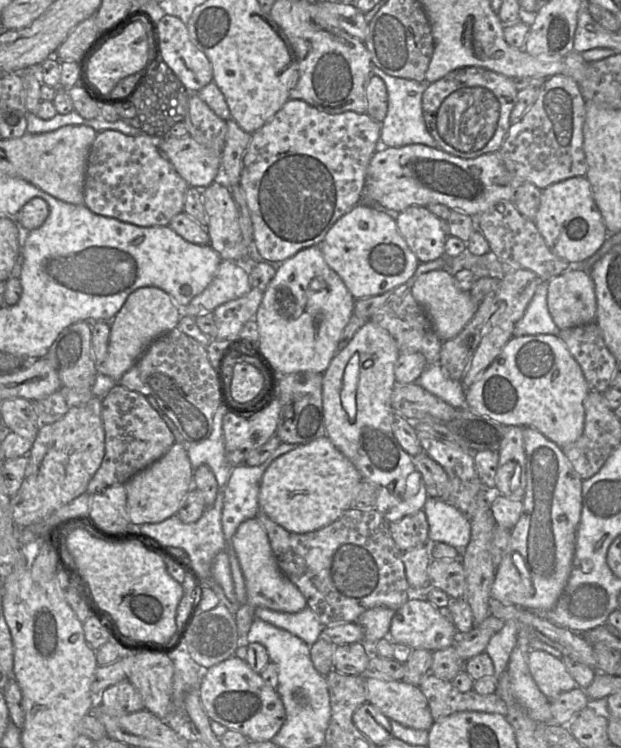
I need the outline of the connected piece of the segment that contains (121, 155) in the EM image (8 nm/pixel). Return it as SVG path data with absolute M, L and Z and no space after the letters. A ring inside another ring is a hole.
M113 130L97 133L87 157L84 182L84 205L91 212L140 227L168 226L177 214L184 211L188 188L187 182L162 154L154 138L144 133L129 136Z

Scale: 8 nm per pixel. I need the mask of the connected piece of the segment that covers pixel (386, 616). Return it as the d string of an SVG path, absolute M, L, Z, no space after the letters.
M377 606L366 610L358 617L357 623L364 632L362 642L370 650L381 638L389 638L390 623L394 613L395 611L390 608Z

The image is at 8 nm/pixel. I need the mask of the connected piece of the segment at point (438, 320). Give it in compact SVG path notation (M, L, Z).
M448 269L431 270L419 275L410 282L409 292L423 307L442 341L455 337L473 317L479 304L473 301L469 292L457 286L453 273Z

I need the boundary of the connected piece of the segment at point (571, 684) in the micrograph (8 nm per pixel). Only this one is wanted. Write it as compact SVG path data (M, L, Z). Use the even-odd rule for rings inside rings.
M531 650L528 655L528 667L537 686L550 701L576 687L576 681L562 659L546 651Z

